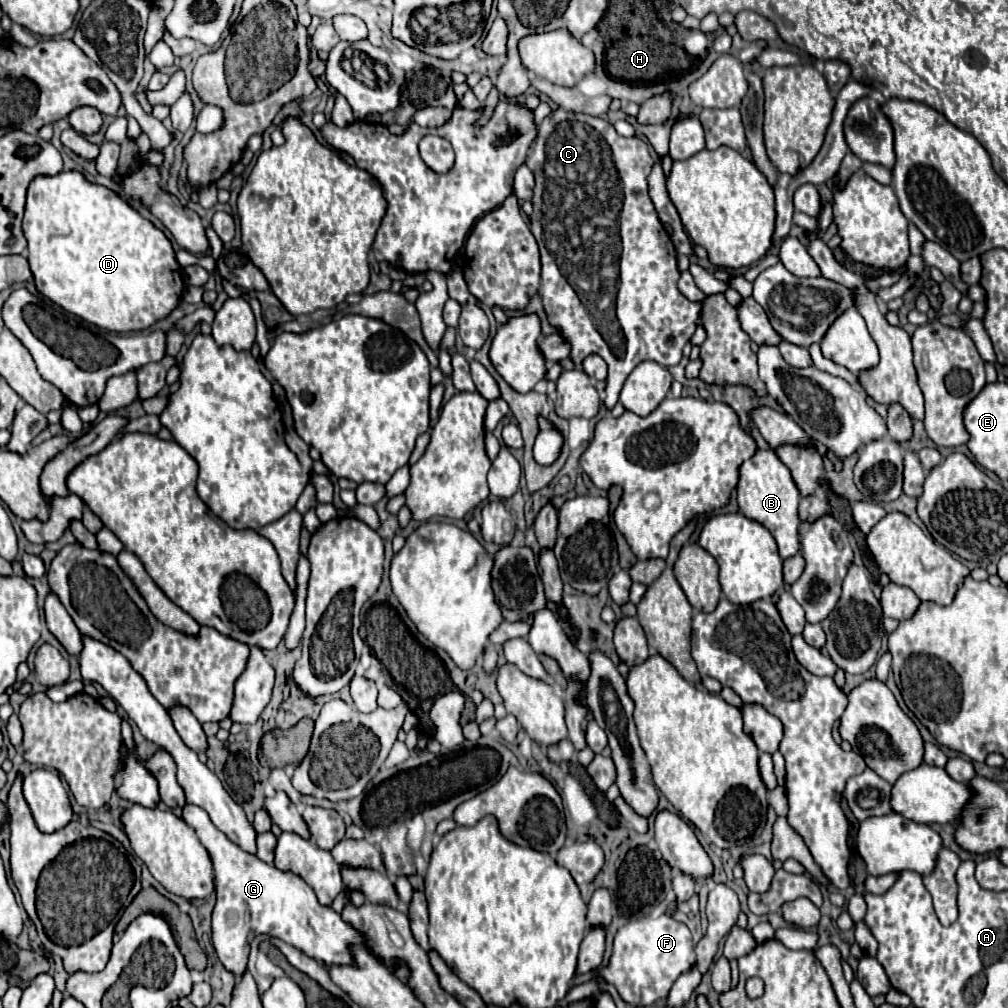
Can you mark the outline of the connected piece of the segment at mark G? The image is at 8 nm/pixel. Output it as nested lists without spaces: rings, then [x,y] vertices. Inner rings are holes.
[[[187,804],[183,808],[183,820],[197,832],[201,844],[207,848],[213,868],[215,868],[215,892],[217,902],[213,908],[213,946],[221,964],[231,970],[237,978],[247,968],[247,952],[249,944],[257,934],[267,934],[279,938],[313,960],[331,964],[347,964],[353,966],[351,946],[365,948],[367,936],[347,924],[335,910],[329,906],[321,906],[313,888],[291,872],[281,872],[271,864],[261,862],[255,854],[241,850],[235,842],[231,842],[215,824],[209,820],[207,812],[199,806]]]

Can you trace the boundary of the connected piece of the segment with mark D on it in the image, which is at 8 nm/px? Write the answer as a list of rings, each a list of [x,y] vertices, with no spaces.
[[[69,170],[69,172],[59,172],[55,176],[35,176],[27,188],[27,206],[25,206],[25,218],[23,218],[23,234],[29,242],[29,264],[31,264],[31,272],[35,276],[35,286],[41,294],[45,294],[49,300],[53,300],[55,304],[59,304],[63,310],[83,318],[85,322],[91,322],[99,328],[105,330],[113,330],[113,332],[129,332],[129,330],[141,330],[141,328],[149,328],[153,322],[169,316],[181,302],[183,296],[183,274],[181,274],[181,266],[175,260],[175,252],[171,248],[171,242],[167,240],[167,236],[155,228],[147,218],[143,218],[139,212],[135,212],[135,208],[123,200],[117,192],[89,182],[81,172],[77,170]]]

